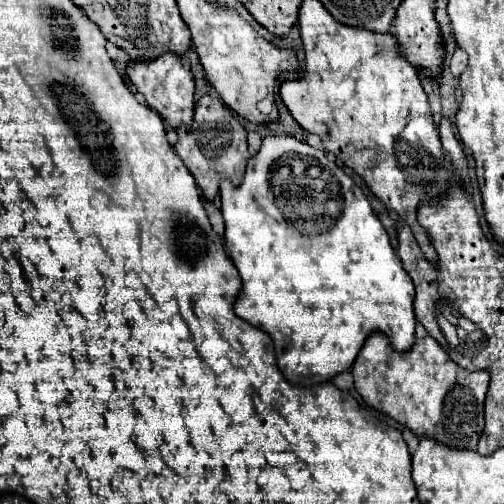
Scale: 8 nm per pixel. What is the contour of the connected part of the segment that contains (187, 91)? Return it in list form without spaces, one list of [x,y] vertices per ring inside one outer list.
[[[165,53],[163,57],[159,57],[155,61],[131,63],[127,67],[127,75],[129,75],[129,81],[137,87],[137,91],[145,97],[147,105],[151,109],[155,109],[171,129],[191,127],[193,109],[195,109],[195,99],[193,99],[195,83],[193,83],[191,71],[187,69],[187,65],[183,63],[181,57],[177,57],[175,53]]]

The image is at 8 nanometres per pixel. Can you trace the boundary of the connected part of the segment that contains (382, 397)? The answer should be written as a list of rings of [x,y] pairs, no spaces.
[[[373,333],[359,351],[351,375],[363,401],[375,411],[405,425],[419,437],[431,437],[445,447],[475,449],[483,433],[483,401],[489,387],[485,371],[465,371],[449,359],[433,337],[417,339],[411,351],[397,353],[383,333]]]

